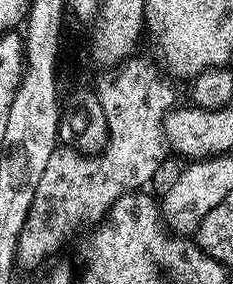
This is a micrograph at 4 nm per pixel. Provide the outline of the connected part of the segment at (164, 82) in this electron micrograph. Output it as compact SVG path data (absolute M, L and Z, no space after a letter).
M139 57L126 59L98 87L100 104L106 113L108 126L108 140L98 155L83 155L81 151L75 151L67 145L57 145L54 153L50 153L50 161L46 164L42 178L38 180L38 191L34 193L34 201L18 237L16 262L21 268L36 267L39 263L46 262L83 223L88 223L91 219L103 220L118 197L128 194L129 191L147 188L147 183L159 173L160 166L164 163L164 151L166 152L164 119L177 106L178 100L175 87L177 84L153 63Z

